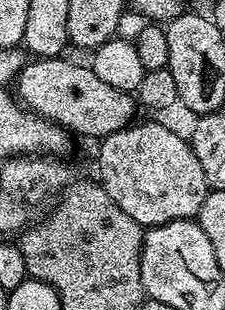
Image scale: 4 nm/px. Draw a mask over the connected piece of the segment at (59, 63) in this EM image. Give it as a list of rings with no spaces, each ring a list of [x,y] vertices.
[[[34,58],[23,63],[22,70],[16,81],[16,96],[25,107],[30,108],[36,114],[40,114],[46,120],[56,122],[72,134],[79,132],[82,136],[95,136],[101,138],[110,136],[116,130],[129,128],[135,123],[134,108],[136,100],[131,93],[124,90],[115,90],[108,86],[102,79],[96,78],[94,71],[85,63],[73,64],[67,58]]]

